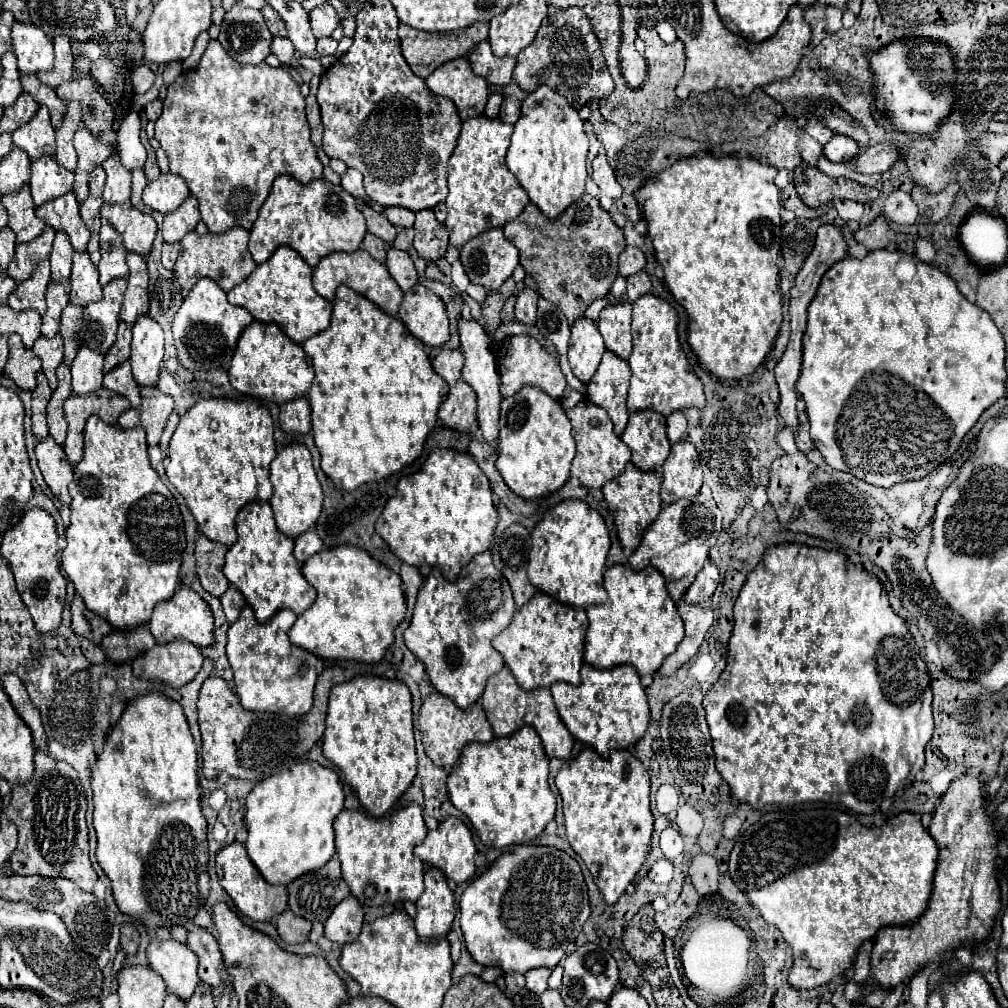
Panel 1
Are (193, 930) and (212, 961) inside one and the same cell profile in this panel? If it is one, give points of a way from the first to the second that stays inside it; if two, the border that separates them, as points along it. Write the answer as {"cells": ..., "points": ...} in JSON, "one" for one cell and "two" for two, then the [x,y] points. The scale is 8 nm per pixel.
{"cells":"one","points":[[208,961]]}

